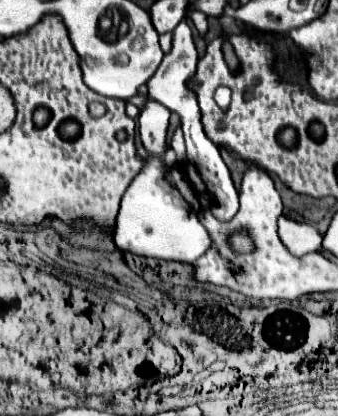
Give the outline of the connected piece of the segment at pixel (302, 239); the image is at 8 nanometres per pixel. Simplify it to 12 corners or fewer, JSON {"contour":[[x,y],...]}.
{"contour":[[279,218],[279,238],[295,256],[321,248],[313,224]]}

